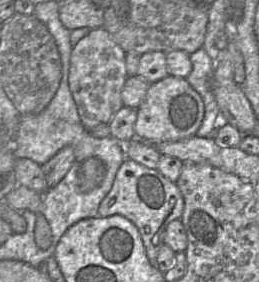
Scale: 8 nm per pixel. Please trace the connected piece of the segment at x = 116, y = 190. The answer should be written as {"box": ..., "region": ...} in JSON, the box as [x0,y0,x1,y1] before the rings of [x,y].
{"box":[98,158,183,266],"region":[[[125,158],[110,191],[99,204],[98,216],[118,214],[129,219],[140,233],[149,262],[157,266],[157,255],[164,244],[165,230],[170,222],[181,218],[183,210],[183,197],[176,183],[165,178],[157,169],[147,168]]]}

